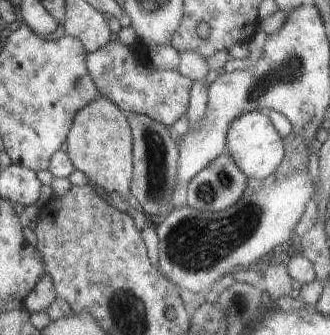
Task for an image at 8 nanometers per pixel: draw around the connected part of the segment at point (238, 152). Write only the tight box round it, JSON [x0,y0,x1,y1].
[226,110,285,181]

